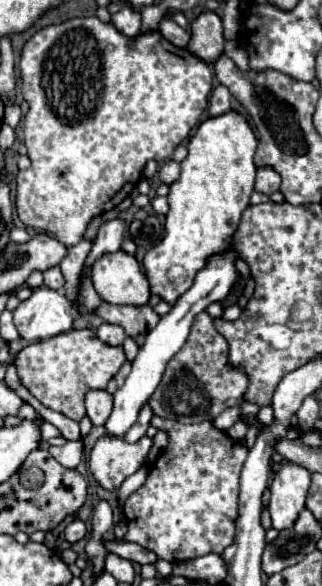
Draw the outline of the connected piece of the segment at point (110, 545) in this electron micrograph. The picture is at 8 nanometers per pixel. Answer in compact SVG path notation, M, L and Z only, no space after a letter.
M105 540L105 550L111 554L117 554L125 560L131 562L139 562L139 564L153 564L157 560L157 554L153 554L147 548L141 548L133 542L123 542L123 540Z

